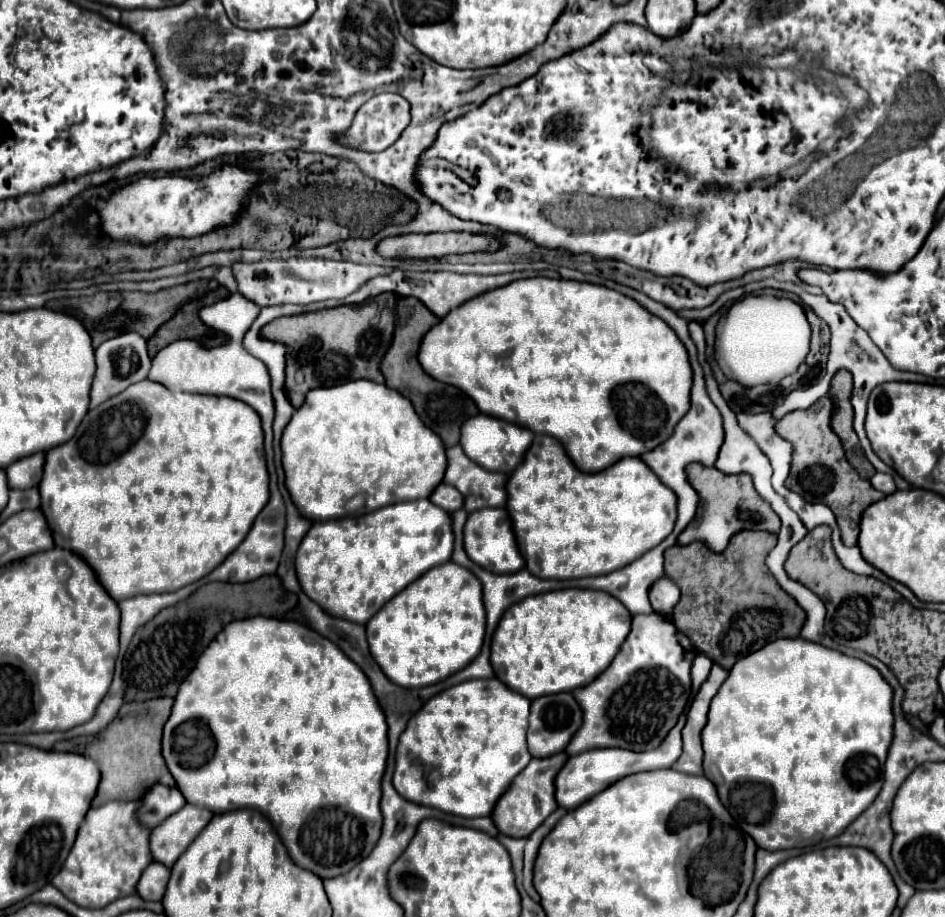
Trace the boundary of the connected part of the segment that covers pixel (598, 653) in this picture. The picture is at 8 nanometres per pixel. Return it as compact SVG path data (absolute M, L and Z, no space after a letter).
M562 589L532 595L530 599L522 599L522 603L510 607L510 611L506 611L506 615L502 617L502 623L498 623L498 629L492 639L492 667L496 671L496 677L502 679L502 683L506 677L506 685L526 695L528 699L552 695L558 691L574 691L592 683L602 671L606 671L606 667L620 651L620 645L628 637L630 623L630 611L610 593L606 595L606 591Z

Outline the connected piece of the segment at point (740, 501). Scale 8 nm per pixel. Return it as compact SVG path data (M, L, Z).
M702 463L688 465L688 481L700 495L700 507L692 523L682 531L678 545L688 545L692 541L706 543L712 551L724 551L730 537L742 529L762 529L762 531L780 531L780 517L774 513L768 501L764 501L752 483L748 473L724 475L716 467L706 467Z

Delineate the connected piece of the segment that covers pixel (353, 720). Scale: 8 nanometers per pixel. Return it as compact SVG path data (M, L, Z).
M254 617L230 623L222 633L218 633L214 643L198 657L194 671L184 679L174 701L178 705L174 703L172 715L164 727L162 747L168 769L174 775L180 791L186 795L188 803L210 807L210 811L214 813L226 813L240 807L252 807L262 811L278 831L282 843L286 843L286 849L294 859L294 863L298 863L308 871L314 871L322 879L338 877L370 855L382 833L380 799L382 799L382 777L386 771L386 757L388 757L388 727L386 717L382 715L382 709L372 693L368 677L356 663L352 663L350 657L342 655L342 651L334 643L330 643L326 637L318 635L314 629L298 621Z

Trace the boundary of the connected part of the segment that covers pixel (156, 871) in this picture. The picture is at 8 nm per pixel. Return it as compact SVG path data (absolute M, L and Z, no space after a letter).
M152 861L146 871L142 873L142 879L138 881L138 895L146 901L160 901L164 897L164 891L166 891L166 883L170 879L170 867L158 863L158 861Z

